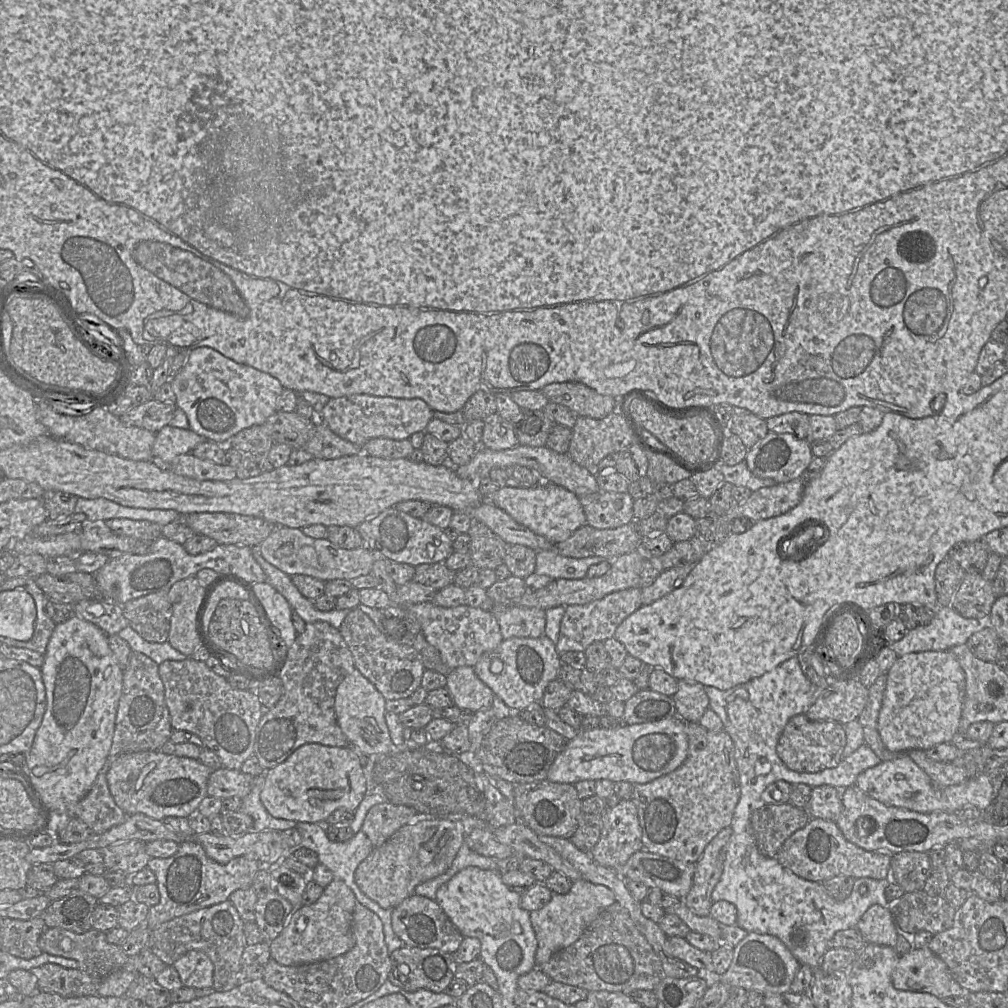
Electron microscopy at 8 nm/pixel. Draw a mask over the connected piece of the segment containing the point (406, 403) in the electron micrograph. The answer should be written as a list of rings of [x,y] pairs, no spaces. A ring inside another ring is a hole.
[[[367,394],[330,398],[319,413],[319,423],[354,444],[363,446],[372,438],[409,439],[418,431],[426,431],[433,416],[431,407],[420,398],[381,397]]]

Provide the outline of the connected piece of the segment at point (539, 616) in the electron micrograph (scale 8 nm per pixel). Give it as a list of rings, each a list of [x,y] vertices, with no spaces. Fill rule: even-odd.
[[[505,606],[495,614],[503,639],[538,638],[544,635],[545,610],[520,606]]]

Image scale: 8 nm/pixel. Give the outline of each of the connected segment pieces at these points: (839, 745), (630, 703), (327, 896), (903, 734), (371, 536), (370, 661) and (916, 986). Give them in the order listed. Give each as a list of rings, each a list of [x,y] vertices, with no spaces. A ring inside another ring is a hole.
[[[805,714],[796,715],[787,722],[776,746],[783,764],[799,773],[817,773],[836,767],[843,759],[846,745],[844,725],[836,721],[813,721]]]
[[[647,688],[638,690],[624,703],[622,722],[641,724],[675,716],[678,715],[673,698]]]
[[[339,879],[324,888],[321,897],[311,905],[296,907],[281,933],[271,942],[270,958],[284,966],[309,964],[341,956],[354,946],[352,919],[356,898]]]
[[[949,651],[909,653],[898,657],[886,675],[877,722],[886,748],[893,753],[908,753],[951,742],[958,732],[966,688],[958,660]]]
[[[394,506],[365,520],[357,529],[368,548],[379,551],[386,559],[397,563],[416,567],[420,564],[444,562],[453,552],[453,542],[441,528],[401,512]]]
[[[351,609],[339,630],[353,656],[355,668],[386,700],[409,698],[421,686],[425,667],[419,653],[410,646],[388,640],[362,610]]]
[[[928,947],[901,955],[892,972],[892,983],[896,989],[930,993],[939,999],[966,993],[945,962]]]

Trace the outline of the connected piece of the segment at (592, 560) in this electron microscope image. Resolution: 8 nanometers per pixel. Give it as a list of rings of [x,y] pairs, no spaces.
[[[555,548],[536,552],[535,573],[546,575],[553,580],[582,579],[590,566],[609,560],[599,556],[570,558],[560,555]]]

